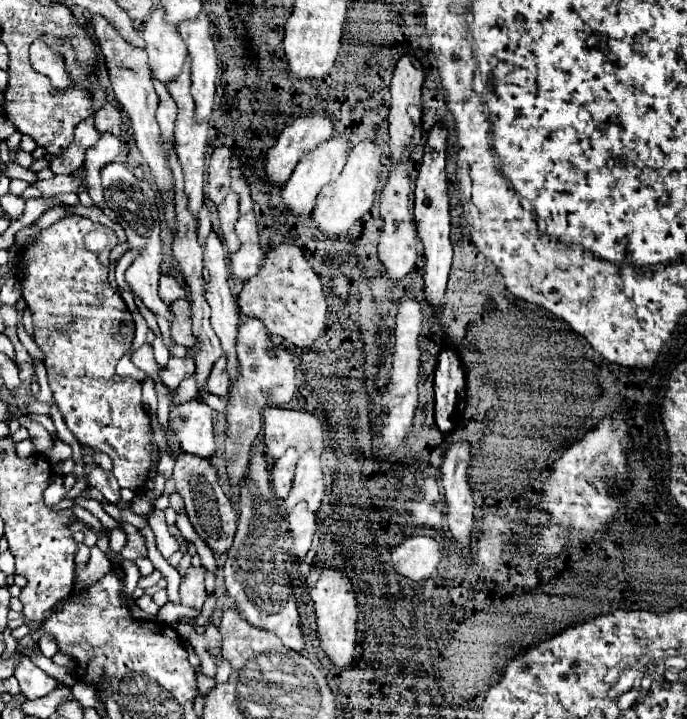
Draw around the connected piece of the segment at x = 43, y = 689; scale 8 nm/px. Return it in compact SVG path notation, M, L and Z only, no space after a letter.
M21 658L21 660L17 662L15 678L19 680L21 692L23 692L29 700L47 696L47 694L57 686L57 680L51 678L51 676L47 676L47 674L45 674L41 668L37 668L29 658Z

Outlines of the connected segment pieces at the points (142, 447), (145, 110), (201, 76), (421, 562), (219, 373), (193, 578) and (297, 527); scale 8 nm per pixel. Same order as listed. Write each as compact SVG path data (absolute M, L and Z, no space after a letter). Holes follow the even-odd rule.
M67 214L49 228L41 230L35 240L31 240L17 262L17 280L23 290L23 298L33 316L35 342L43 350L45 368L49 376L49 386L53 390L53 400L63 414L67 428L73 436L93 450L105 452L113 462L113 476L119 480L121 488L129 488L141 494L149 478L151 468L157 464L159 448L153 444L151 418L141 404L141 382L133 378L121 378L115 374L119 358L131 348L135 322L123 298L109 284L109 246L117 244L117 236L111 228L91 222L79 214ZM93 230L103 230L109 236L109 244L103 254L95 254L85 248L85 236Z
M91 14L91 26L95 30L95 36L97 36L97 42L99 42L99 48L105 56L105 62L109 66L109 74L111 74L111 84L113 84L113 92L115 92L115 98L121 102L123 110L129 114L131 118L131 126L133 126L133 136L135 136L135 142L143 154L143 158L147 160L155 180L157 180L157 186L159 186L159 192L163 190L169 190L173 180L171 180L171 170L167 168L167 162L161 154L161 148L159 148L159 126L155 122L155 110L159 106L159 96L153 88L153 78L151 78L151 72L149 72L149 66L147 66L147 54L143 48L137 48L133 44L129 44L113 24L109 24L109 20L105 20L105 16L95 16Z
M199 14L193 22L183 22L179 34L187 44L191 58L191 94L195 100L195 120L203 122L211 118L215 80L217 80L217 54L209 32L209 16Z
M413 536L391 550L393 568L411 582L427 580L441 560L441 546L433 538Z
M221 356L215 362L215 366L209 374L209 380L205 384L205 390L215 396L221 396L221 398L229 394L229 376L227 376L227 368L225 368L225 356Z
M191 566L187 570L187 574L181 582L179 594L181 594L181 606L195 608L195 610L201 612L205 596L207 596L207 590L205 590L205 584L203 584L203 568Z
M305 502L299 503L285 517L289 524L292 537L292 553L295 556L305 554L305 550L311 550L311 544L316 529L315 514L308 510Z

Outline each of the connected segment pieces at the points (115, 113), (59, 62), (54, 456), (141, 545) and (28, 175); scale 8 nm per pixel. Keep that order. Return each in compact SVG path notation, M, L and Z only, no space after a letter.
M110 103L101 106L95 114L93 114L95 128L103 134L103 132L111 132L113 136L119 136L122 128L122 118L119 110Z
M35 40L31 44L31 66L49 76L51 84L55 88L67 88L71 84L65 68L63 68L63 58L59 54L53 54L41 40Z
M55 440L51 452L47 454L47 458L49 458L49 462L59 462L59 460L71 458L71 446L65 444L65 442L61 442L61 440Z
M123 524L123 530L127 534L127 546L123 548L123 558L127 560L135 560L139 556L147 556L147 548L145 548L145 540L139 534L139 530L131 524Z
M7 162L7 164L1 164L1 173L5 174L10 179L21 178L21 180L27 180L27 182L35 182L35 174L27 168L21 168L17 162Z

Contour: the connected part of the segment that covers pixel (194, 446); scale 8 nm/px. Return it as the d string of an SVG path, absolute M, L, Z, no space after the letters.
M197 400L171 406L169 410L169 424L171 430L179 436L181 450L203 458L211 458L211 454L215 452L211 420L213 410Z

